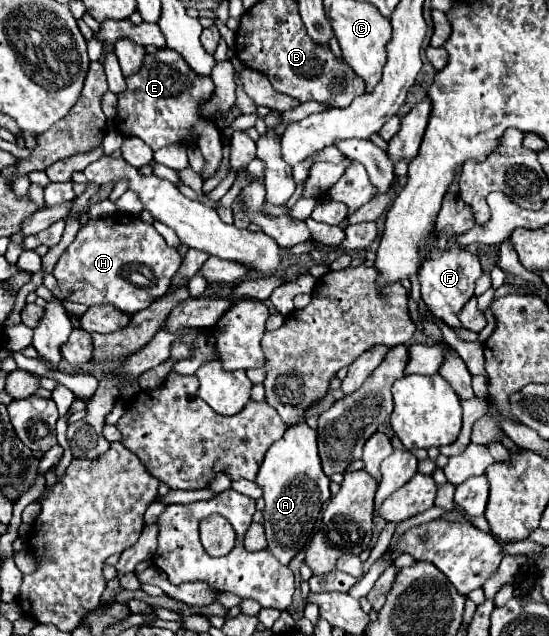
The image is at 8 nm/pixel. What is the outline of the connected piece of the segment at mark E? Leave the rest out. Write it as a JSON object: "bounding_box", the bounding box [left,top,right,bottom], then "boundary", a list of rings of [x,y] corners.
{"bounding_box":[117,48,223,180],"boundary":[[[161,48],[155,54],[147,54],[143,58],[143,66],[137,74],[131,74],[125,78],[127,90],[117,94],[117,132],[127,136],[141,138],[151,150],[159,150],[167,144],[175,144],[185,140],[185,136],[195,138],[195,146],[203,150],[205,166],[201,170],[201,176],[207,180],[215,176],[219,170],[223,155],[221,134],[215,128],[215,124],[209,120],[203,120],[201,116],[201,104],[211,98],[213,82],[211,78],[199,78],[197,74],[191,74],[191,68],[175,54],[171,48]]]}

